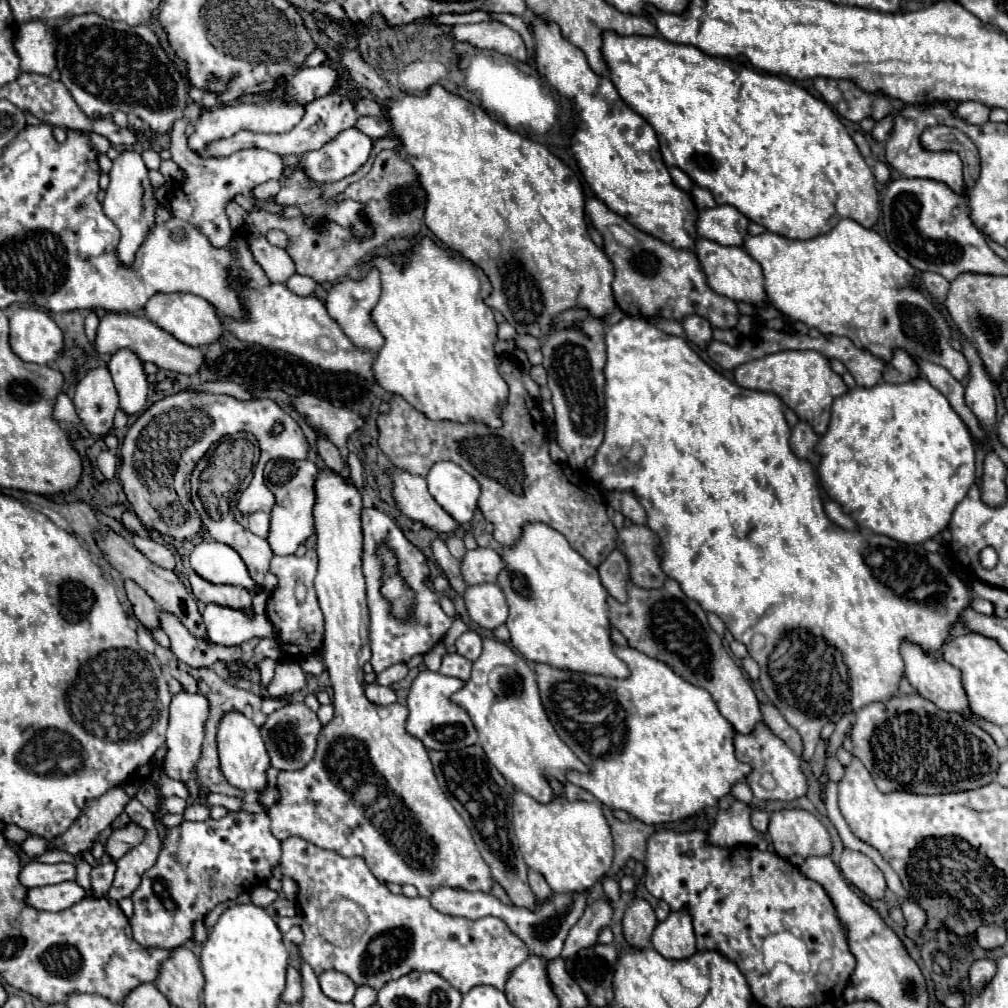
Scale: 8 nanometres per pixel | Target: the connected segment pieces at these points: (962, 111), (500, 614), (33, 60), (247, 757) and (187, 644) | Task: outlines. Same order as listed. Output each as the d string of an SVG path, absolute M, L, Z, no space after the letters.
M961 102L955 108L955 112L959 118L963 118L971 124L985 124L989 120L991 108L987 108L985 104L979 104L979 102Z
M483 582L475 586L467 586L463 594L467 612L473 622L481 628L495 630L497 626L505 624L507 620L507 602L497 584Z
M33 20L21 24L15 36L15 52L23 72L49 76L55 68L55 30L53 26Z
M225 712L221 716L217 728L217 752L221 762L221 772L229 780L229 784L249 792L249 790L263 790L267 786L265 770L269 768L269 756L261 738L259 728L241 712Z
M165 610L159 612L159 626L169 636L171 650L177 656L177 660L187 664L187 666L193 666L193 668L205 666L205 668L209 668L217 660L231 658L229 648L221 648L217 644L211 644L203 638L193 636L183 626L183 622L171 612L165 612Z

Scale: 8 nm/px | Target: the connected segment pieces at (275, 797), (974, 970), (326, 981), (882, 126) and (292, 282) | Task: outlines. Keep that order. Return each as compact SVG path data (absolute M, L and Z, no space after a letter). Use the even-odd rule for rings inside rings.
M266 787L258 796L258 800L265 807L270 808L279 801L279 791L275 787Z
M989 958L975 960L973 966L971 966L971 970L969 970L971 988L973 988L973 990L981 990L981 988L995 976L995 970L997 970L995 960L989 960Z
M335 970L319 974L319 984L325 996L329 996L335 1002L351 1002L357 990L357 986L349 976L343 976L343 972L335 972Z
M887 116L887 118L883 118L881 122L877 122L875 128L871 130L871 136L873 136L877 142L885 142L885 140L887 140L887 134L889 134L889 128L891 128L891 122L893 122L893 116Z
M293 274L289 280L287 280L287 288L291 292L295 292L297 296L309 296L313 294L315 290L315 282L309 278L309 276L301 276L301 274Z

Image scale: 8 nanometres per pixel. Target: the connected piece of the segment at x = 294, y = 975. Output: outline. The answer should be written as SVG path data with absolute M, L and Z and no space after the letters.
M295 966L287 968L287 986L281 994L281 1000L289 1004L295 1004L301 1000L301 974Z

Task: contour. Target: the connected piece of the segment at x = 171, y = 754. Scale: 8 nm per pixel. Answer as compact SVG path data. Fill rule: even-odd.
M179 692L171 700L171 712L169 712L169 726L167 726L167 754L163 758L163 772L165 776L173 780L187 782L199 756L201 756L201 742L203 742L203 722L209 714L209 702L201 694L189 694Z

